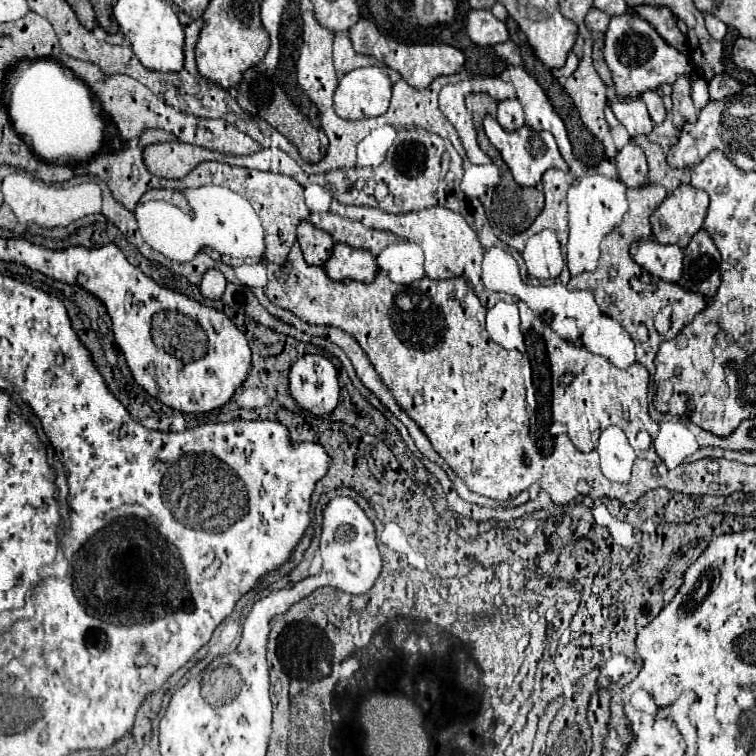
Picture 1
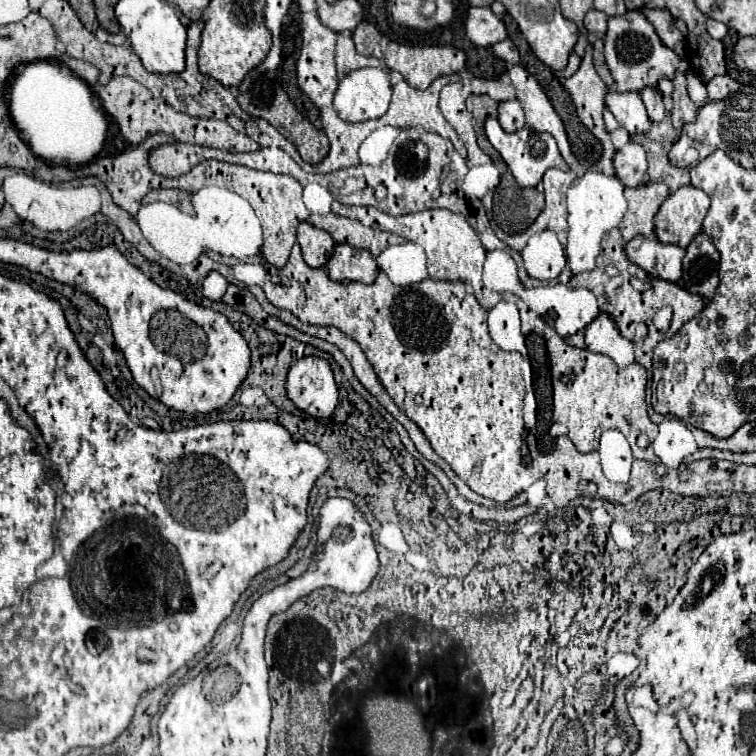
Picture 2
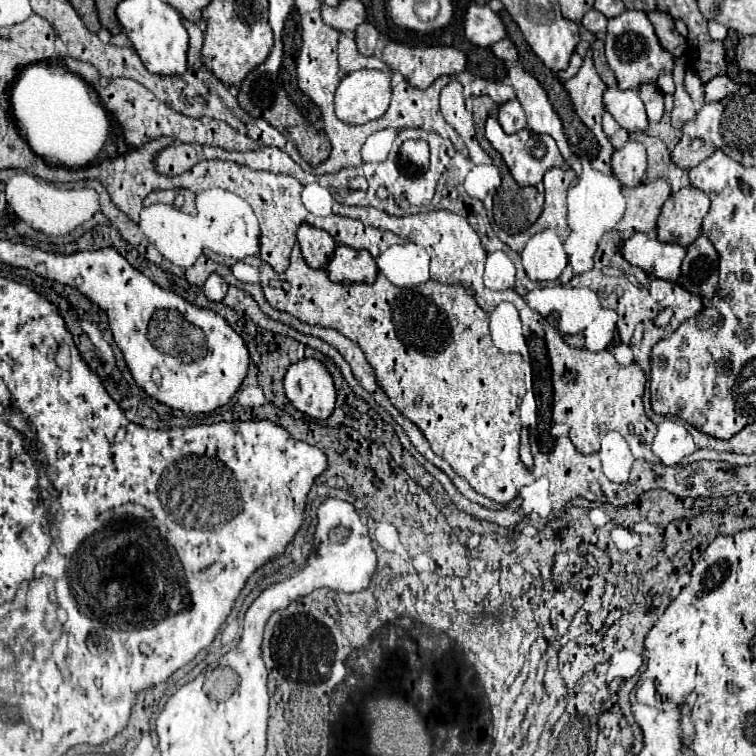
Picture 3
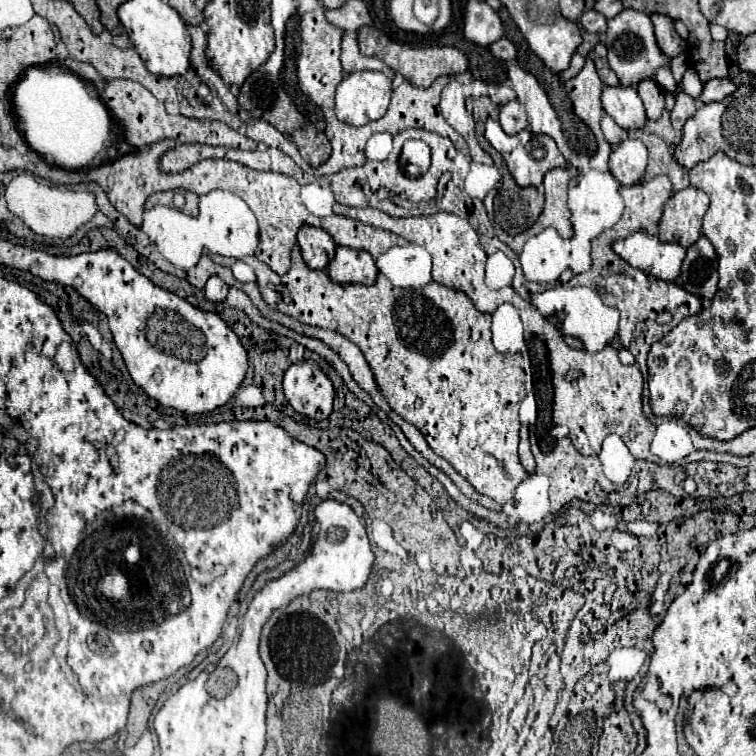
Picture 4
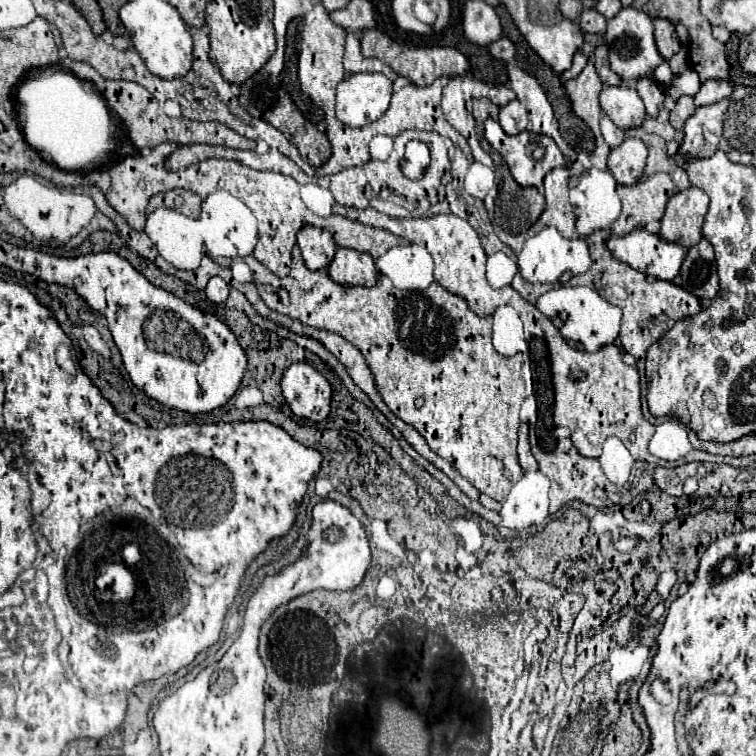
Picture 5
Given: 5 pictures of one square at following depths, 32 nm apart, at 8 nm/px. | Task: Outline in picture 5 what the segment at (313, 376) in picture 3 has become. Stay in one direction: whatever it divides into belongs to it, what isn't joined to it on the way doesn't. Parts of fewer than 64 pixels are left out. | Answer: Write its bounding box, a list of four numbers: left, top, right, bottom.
[282,362,330,422]

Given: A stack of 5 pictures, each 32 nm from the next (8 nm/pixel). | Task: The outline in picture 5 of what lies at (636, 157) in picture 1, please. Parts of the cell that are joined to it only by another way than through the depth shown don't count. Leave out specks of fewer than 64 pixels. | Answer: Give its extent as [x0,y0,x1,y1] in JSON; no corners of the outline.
[608,138,646,184]

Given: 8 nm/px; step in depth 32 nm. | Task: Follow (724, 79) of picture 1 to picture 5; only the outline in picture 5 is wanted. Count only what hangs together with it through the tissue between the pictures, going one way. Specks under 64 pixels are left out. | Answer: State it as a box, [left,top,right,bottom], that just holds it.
[694,80,732,106]

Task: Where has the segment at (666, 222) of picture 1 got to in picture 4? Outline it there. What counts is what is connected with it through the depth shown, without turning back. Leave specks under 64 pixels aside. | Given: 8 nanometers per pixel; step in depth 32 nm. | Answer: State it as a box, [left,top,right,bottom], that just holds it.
[658,188,708,248]

